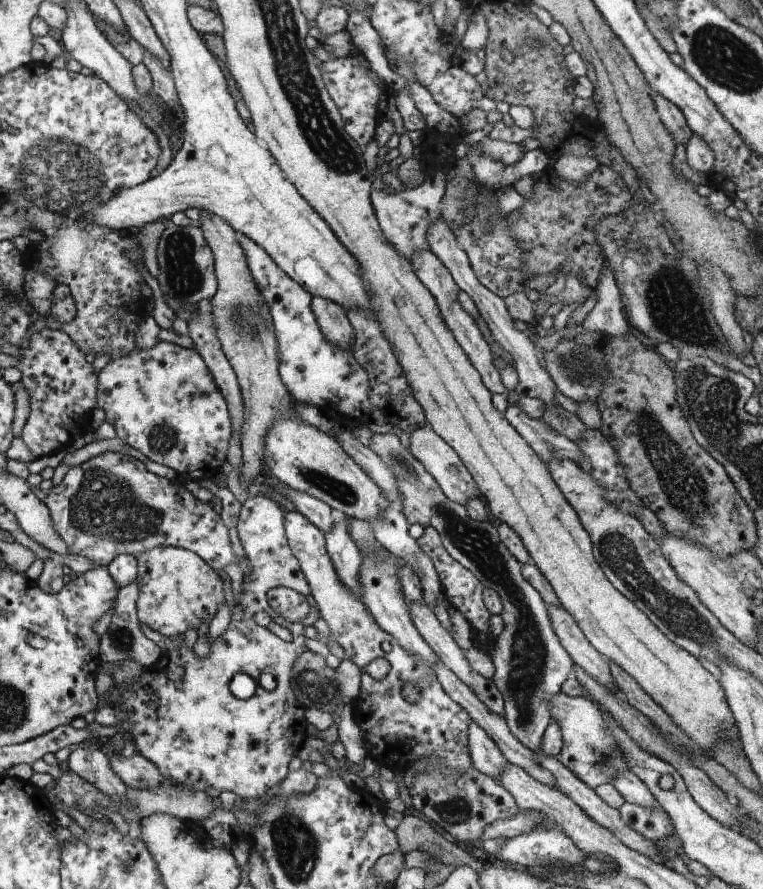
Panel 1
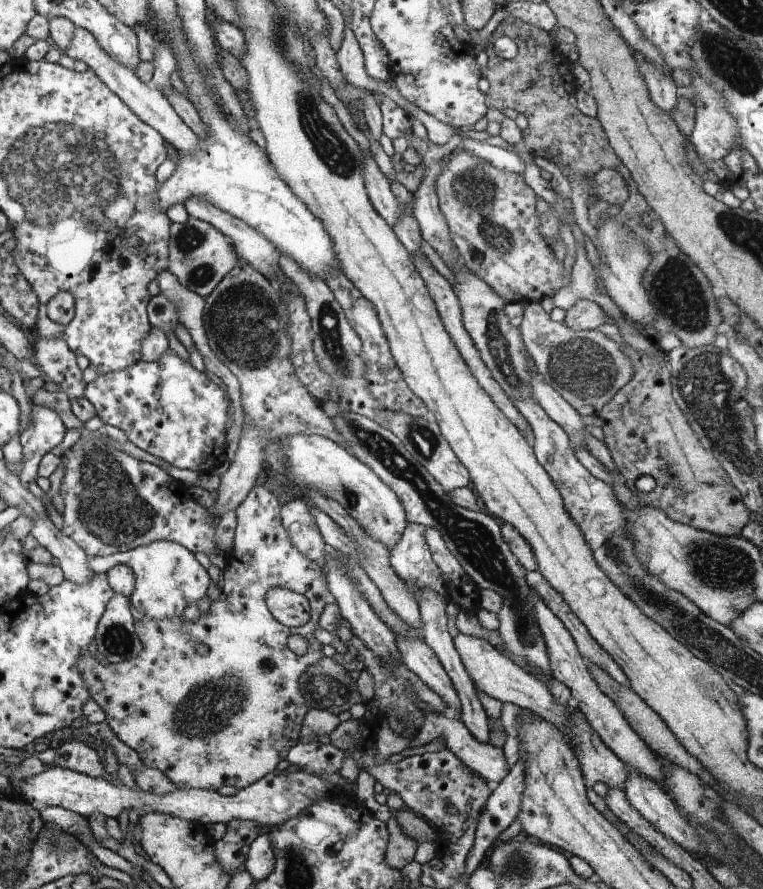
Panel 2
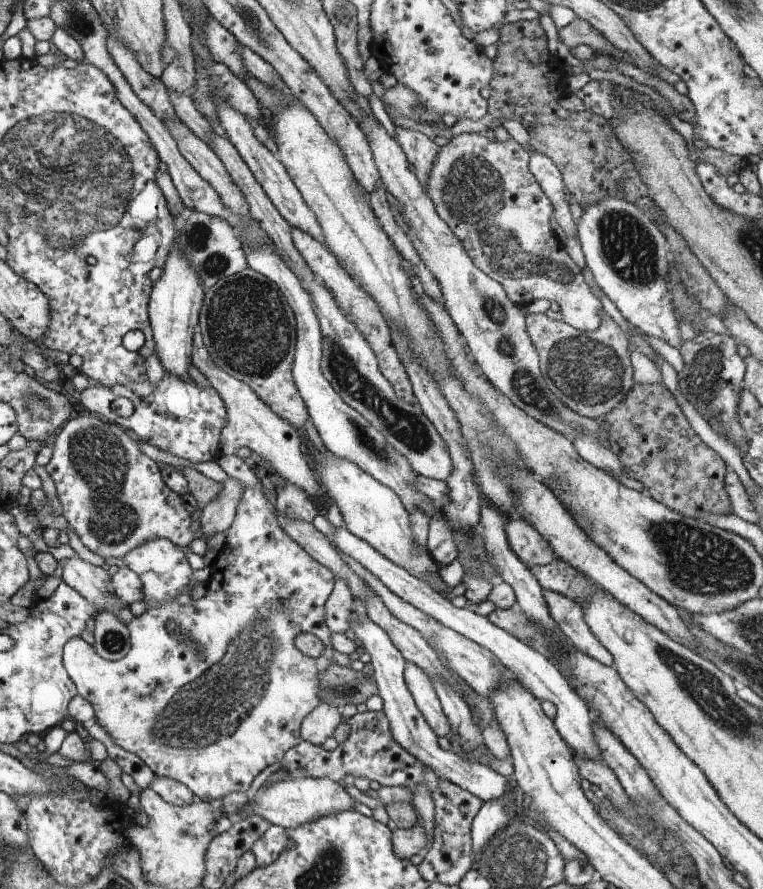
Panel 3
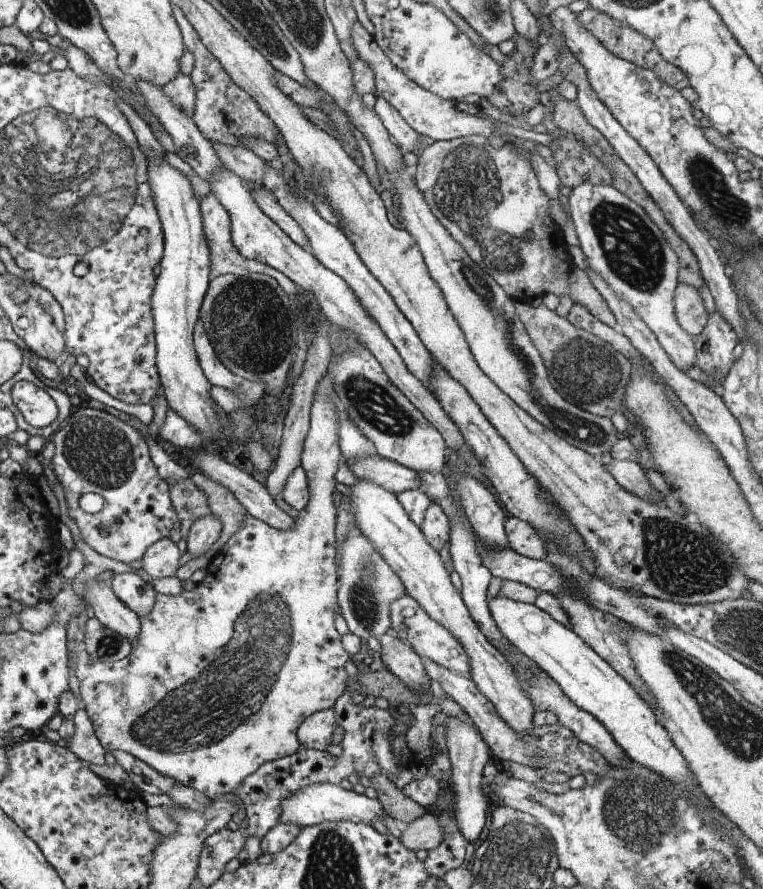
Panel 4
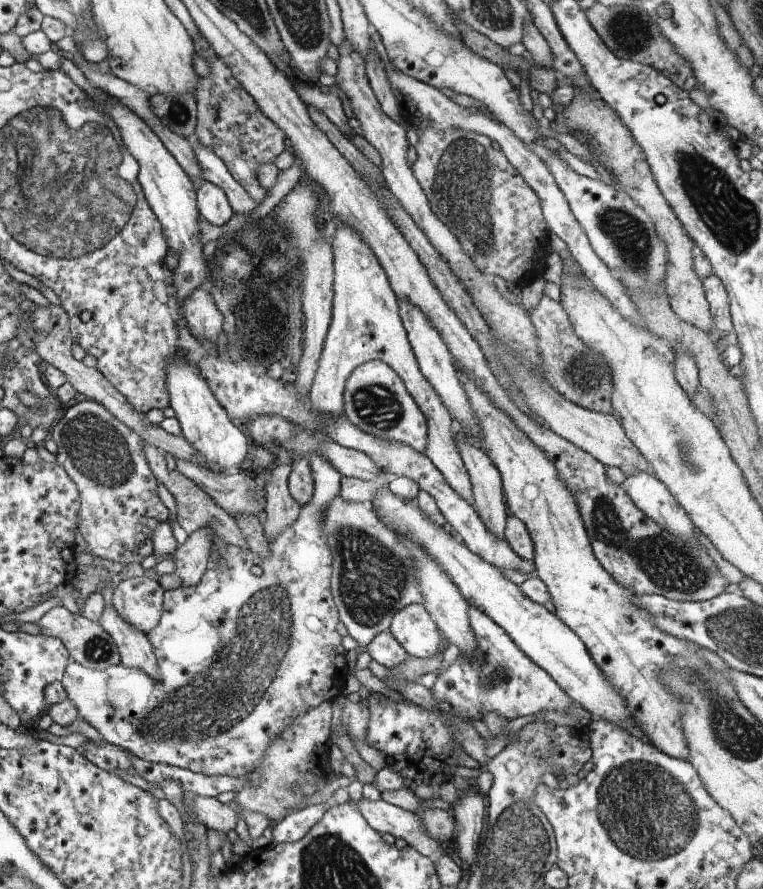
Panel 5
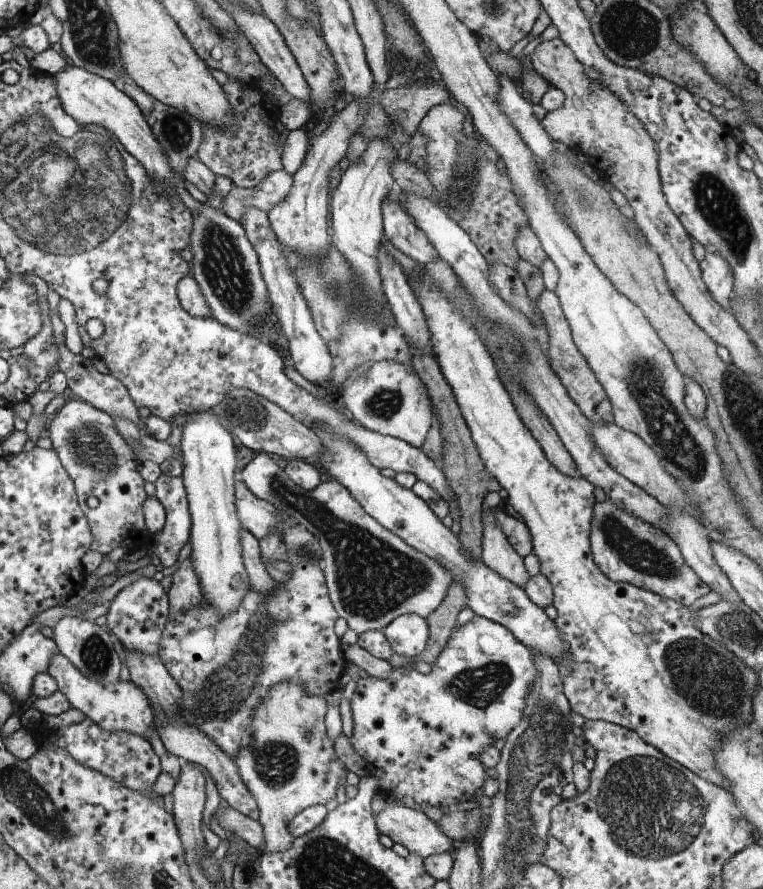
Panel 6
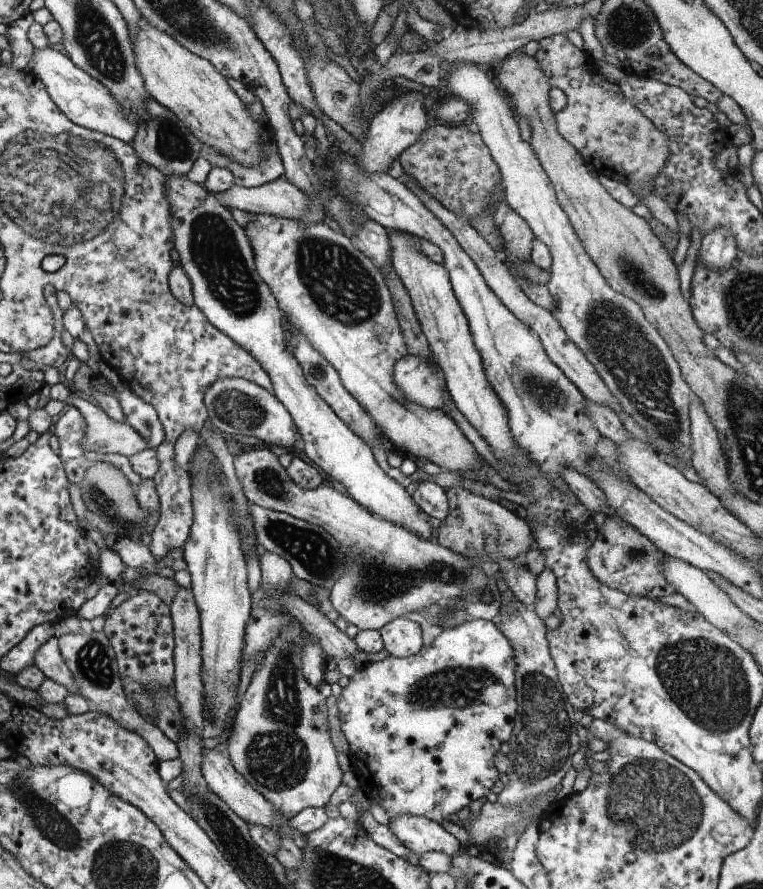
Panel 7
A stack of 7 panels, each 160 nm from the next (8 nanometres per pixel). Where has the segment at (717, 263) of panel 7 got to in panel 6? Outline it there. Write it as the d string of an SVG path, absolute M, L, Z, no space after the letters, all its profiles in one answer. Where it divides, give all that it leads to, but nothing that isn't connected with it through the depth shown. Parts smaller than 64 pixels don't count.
M706 251L699 261L702 280L716 302L726 310L730 308L729 298L733 292L735 274L728 261L720 253Z

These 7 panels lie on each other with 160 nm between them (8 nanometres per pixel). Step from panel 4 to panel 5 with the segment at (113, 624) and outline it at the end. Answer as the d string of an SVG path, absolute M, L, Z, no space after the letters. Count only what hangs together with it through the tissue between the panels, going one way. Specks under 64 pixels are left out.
M114 607L105 608L99 622L112 635L120 650L120 664L131 669L140 669L154 679L159 678L157 656L146 634L130 626Z

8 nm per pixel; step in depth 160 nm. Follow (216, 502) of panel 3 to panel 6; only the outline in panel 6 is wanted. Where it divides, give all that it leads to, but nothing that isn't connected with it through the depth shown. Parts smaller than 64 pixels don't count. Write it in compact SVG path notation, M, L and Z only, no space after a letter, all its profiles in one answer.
M189 558L180 564L172 579L169 588L171 612L178 613L179 611L195 609L203 602L201 582L192 568Z

